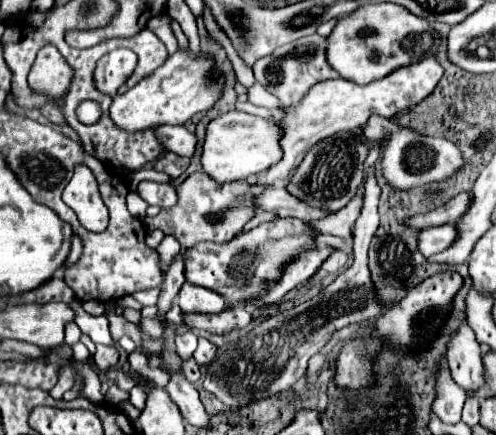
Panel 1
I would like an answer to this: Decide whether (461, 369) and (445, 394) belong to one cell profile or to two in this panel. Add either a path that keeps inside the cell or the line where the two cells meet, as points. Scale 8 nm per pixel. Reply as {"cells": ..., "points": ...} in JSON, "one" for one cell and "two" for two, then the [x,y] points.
{"cells":"two","points":[[446,359],[452,377],[454,378],[454,381],[457,381],[458,385],[461,385],[462,389],[464,389],[464,391],[467,391],[468,393]]}

